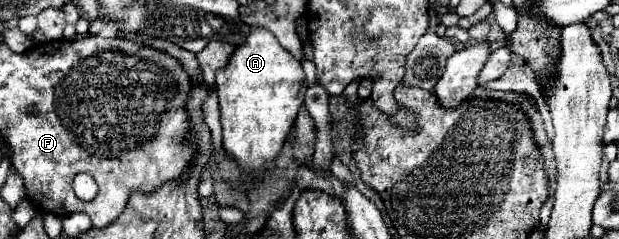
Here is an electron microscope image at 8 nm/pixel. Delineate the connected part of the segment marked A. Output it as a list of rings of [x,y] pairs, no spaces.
[[[250,27],[246,39],[234,49],[226,67],[218,69],[214,91],[218,93],[226,153],[230,153],[240,167],[262,171],[266,161],[276,159],[294,127],[304,103],[306,75],[300,61],[294,59],[270,31],[264,27]]]

